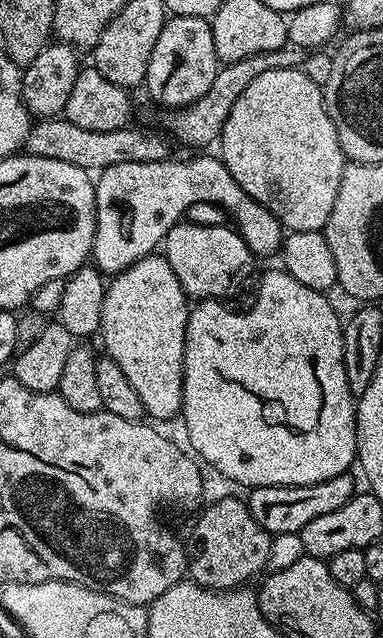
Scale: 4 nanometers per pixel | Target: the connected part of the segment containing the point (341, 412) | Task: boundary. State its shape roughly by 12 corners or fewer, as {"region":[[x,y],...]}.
{"region":[[266,272],[190,308],[193,455],[246,490],[358,455],[343,321]]}

